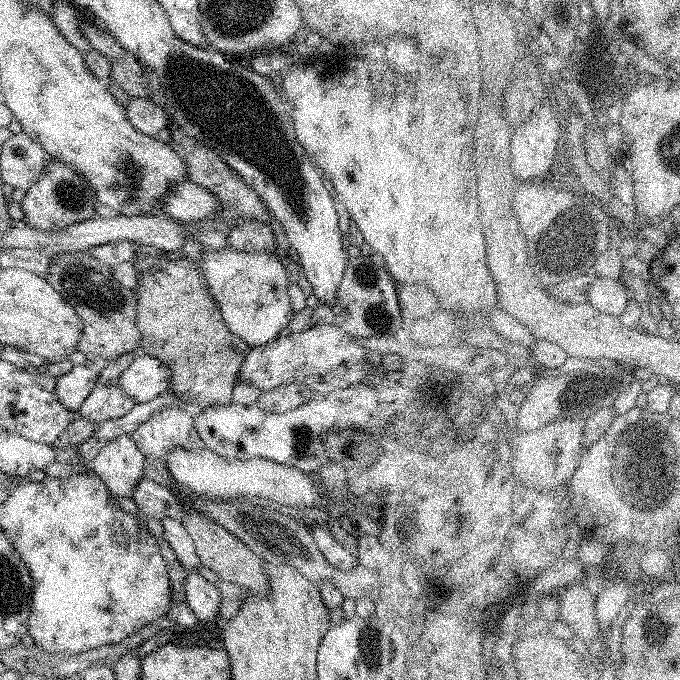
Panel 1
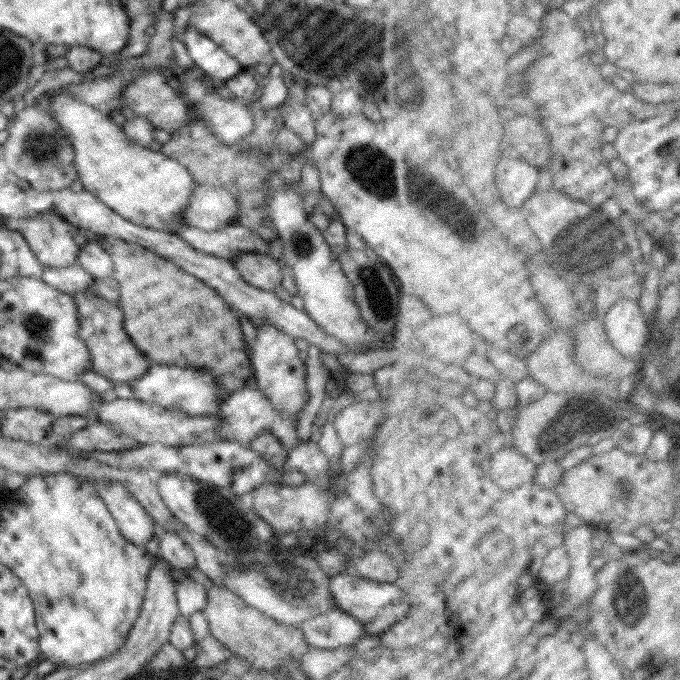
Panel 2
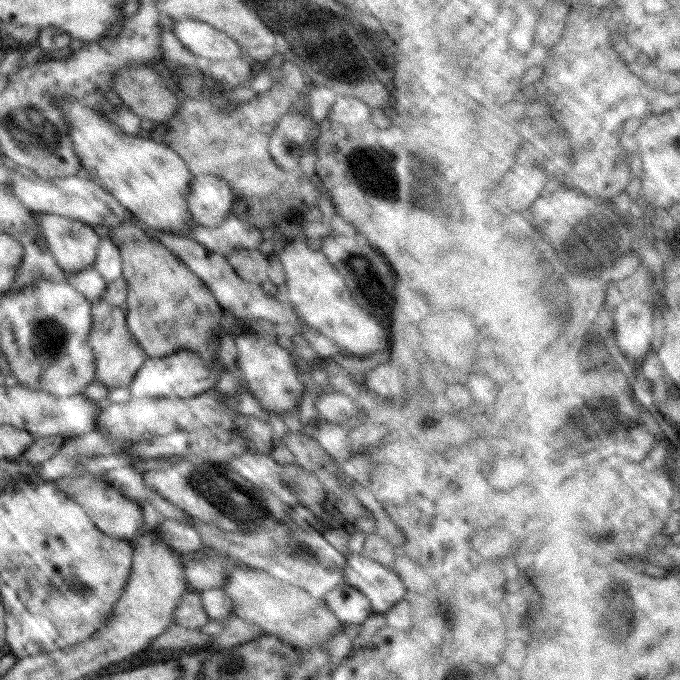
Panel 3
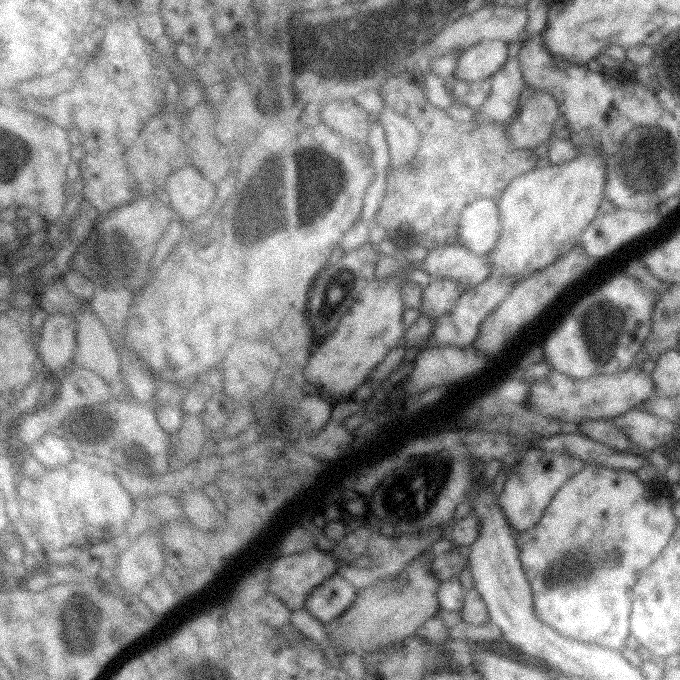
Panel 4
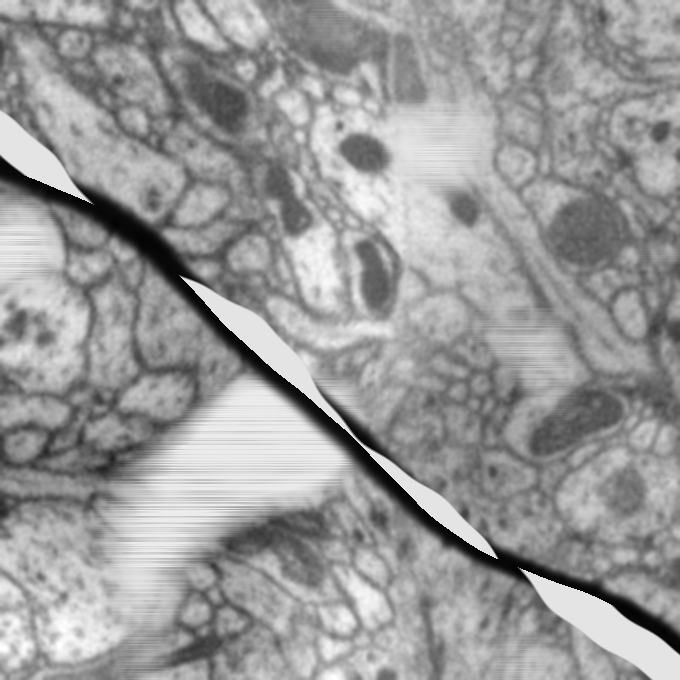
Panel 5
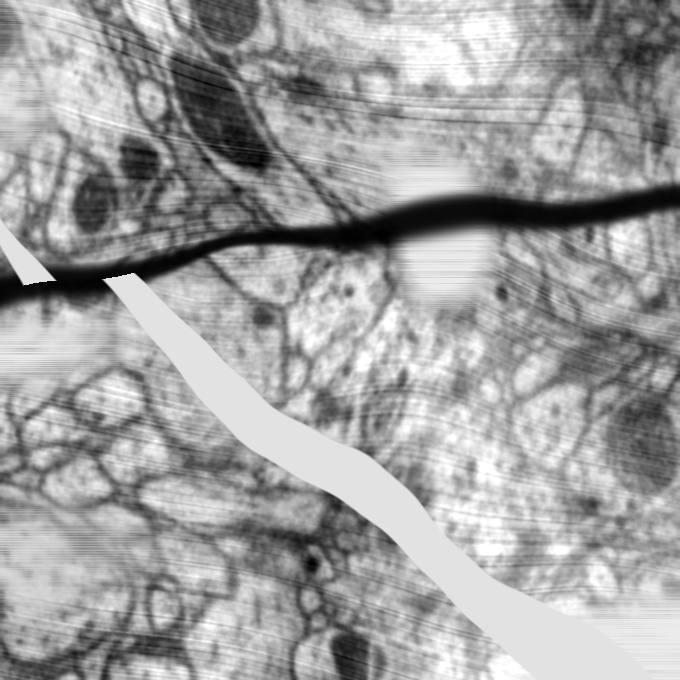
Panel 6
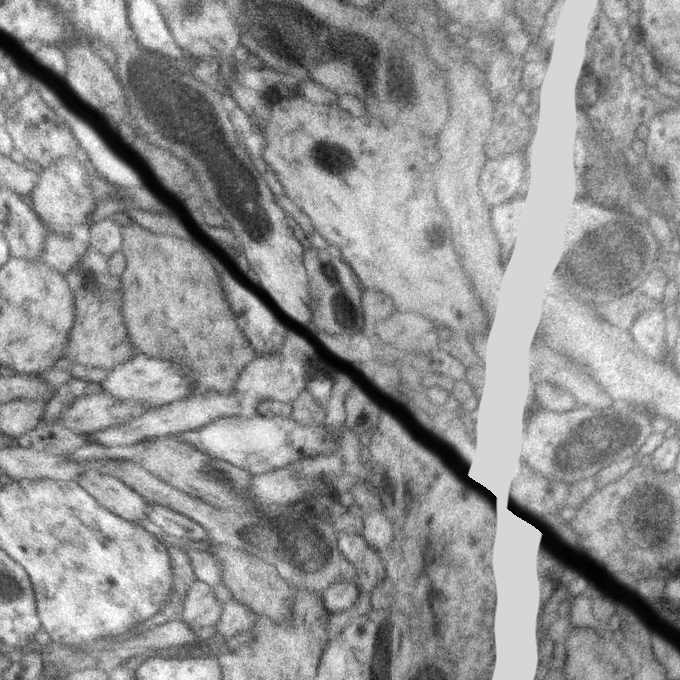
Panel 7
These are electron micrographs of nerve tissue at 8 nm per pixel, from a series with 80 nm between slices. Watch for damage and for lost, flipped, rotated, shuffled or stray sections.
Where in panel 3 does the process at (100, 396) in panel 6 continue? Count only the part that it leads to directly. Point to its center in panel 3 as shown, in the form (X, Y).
(179, 375)

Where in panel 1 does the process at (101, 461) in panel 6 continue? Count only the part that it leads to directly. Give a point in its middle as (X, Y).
(171, 427)

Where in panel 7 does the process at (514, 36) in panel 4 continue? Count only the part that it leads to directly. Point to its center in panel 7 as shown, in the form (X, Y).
(199, 24)

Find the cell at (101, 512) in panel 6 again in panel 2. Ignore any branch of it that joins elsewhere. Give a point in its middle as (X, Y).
(177, 554)

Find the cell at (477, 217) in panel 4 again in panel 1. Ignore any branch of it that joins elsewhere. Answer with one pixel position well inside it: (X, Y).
(189, 204)

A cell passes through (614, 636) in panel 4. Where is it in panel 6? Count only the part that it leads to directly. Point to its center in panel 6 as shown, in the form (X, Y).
(58, 592)

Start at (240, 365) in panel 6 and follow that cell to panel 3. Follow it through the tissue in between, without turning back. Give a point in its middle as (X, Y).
(167, 311)

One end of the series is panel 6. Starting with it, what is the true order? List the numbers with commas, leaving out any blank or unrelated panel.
6, 1, 7, 5, 2, 3, 4

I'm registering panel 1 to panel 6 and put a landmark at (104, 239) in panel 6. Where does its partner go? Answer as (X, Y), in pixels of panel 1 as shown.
(88, 216)

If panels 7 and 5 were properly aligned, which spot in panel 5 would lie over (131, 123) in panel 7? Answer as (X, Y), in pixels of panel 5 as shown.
(168, 109)

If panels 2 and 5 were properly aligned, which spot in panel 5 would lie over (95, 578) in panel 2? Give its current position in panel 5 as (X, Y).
(95, 581)

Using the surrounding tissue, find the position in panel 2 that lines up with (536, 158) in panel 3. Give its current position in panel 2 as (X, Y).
(521, 158)

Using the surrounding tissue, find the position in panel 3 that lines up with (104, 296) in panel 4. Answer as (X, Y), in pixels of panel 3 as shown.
(595, 283)

